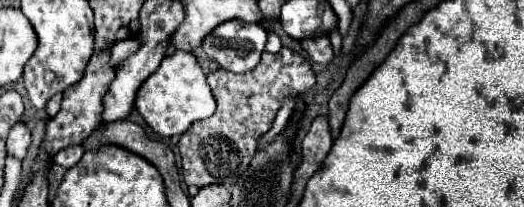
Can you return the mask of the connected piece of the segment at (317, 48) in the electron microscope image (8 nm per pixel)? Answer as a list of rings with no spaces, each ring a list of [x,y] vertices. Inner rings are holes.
[[[322,37],[306,39],[306,41],[302,41],[302,47],[310,55],[310,59],[316,61],[316,63],[320,63],[320,65],[328,65],[334,59],[330,39],[322,39]]]

